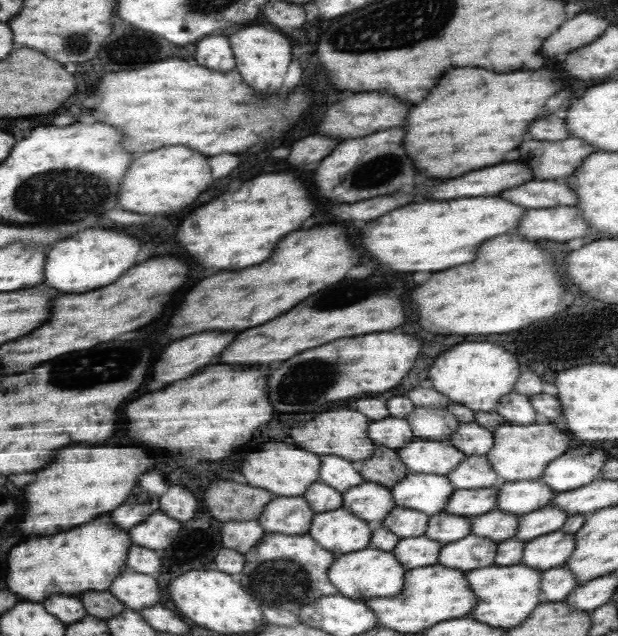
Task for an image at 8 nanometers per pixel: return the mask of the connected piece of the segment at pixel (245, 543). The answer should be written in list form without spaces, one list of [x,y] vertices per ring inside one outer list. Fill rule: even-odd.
[[[227,521],[221,527],[223,545],[239,553],[249,551],[263,537],[263,527],[257,521]]]

